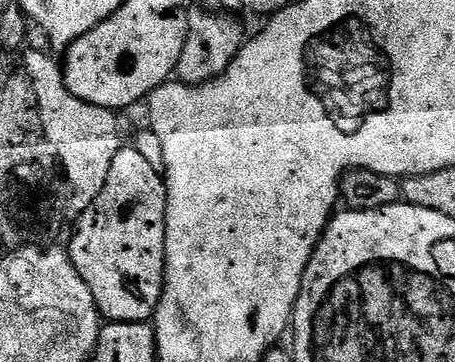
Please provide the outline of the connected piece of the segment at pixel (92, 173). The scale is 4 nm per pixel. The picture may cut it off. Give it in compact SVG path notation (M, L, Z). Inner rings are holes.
M44 52L26 53L23 71L32 80L38 94L36 109L40 111L44 137L50 142L59 167L66 180L68 176L68 184L72 187L72 193L66 196L67 215L79 218L98 198L98 194L102 194L102 186L106 186L106 178L110 178L110 162L114 162L114 154L118 154L122 147L117 113L111 108L82 102L82 98L70 94L64 81L63 67Z

